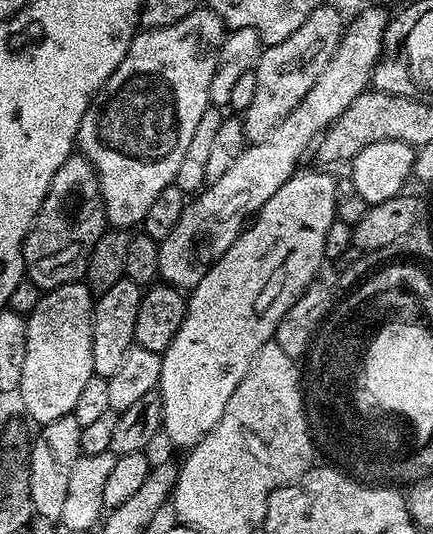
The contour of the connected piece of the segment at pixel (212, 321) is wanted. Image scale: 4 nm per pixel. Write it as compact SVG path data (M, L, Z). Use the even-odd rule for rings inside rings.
M299 171L264 203L256 216L243 228L238 237L224 251L224 255L200 279L195 289L189 290L186 302L184 323L180 331L168 343L162 355L160 379L157 392L162 400L161 432L181 451L193 449L224 415L224 407L236 391L240 379L254 362L254 357L264 346L271 344L277 331L278 321L284 319L285 313L319 276L318 268L326 257L324 239L328 227L336 220L336 199L338 198L338 181L326 173L305 173Z

